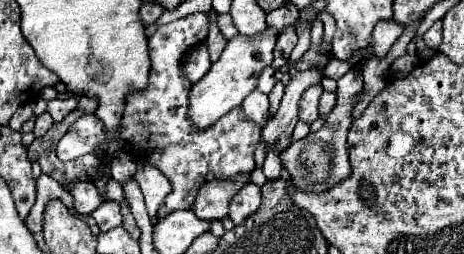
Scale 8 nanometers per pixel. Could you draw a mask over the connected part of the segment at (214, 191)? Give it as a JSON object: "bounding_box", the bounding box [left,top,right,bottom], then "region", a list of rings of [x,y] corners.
{"bounding_box":[193,174,249,220],"region":[[[237,174],[225,180],[207,182],[193,204],[193,212],[203,220],[221,220],[229,214],[231,198],[241,190],[241,186],[249,184],[249,174]]]}

